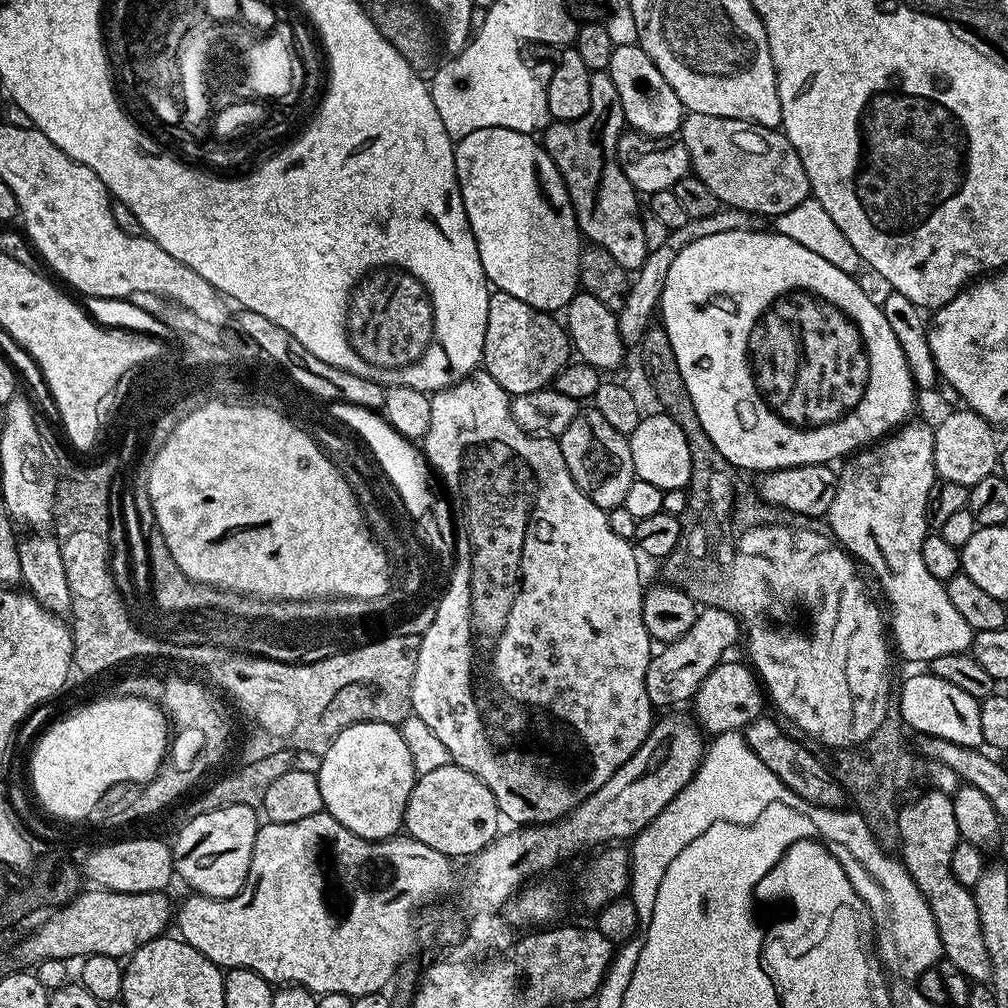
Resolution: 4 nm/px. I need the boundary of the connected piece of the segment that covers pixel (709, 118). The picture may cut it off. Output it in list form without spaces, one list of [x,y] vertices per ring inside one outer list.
[[[688,112],[680,125],[679,139],[683,140],[690,154],[692,172],[716,194],[721,205],[745,214],[775,218],[794,210],[798,202],[809,199],[812,187],[806,178],[806,166],[798,158],[798,150],[785,138],[783,131],[764,128],[761,124],[751,124],[734,118],[718,118],[714,114]]]

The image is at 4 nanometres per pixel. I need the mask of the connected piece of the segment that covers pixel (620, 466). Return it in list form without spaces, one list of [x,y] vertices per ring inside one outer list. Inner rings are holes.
[[[588,406],[575,416],[558,439],[562,458],[566,458],[566,466],[577,486],[600,508],[611,510],[621,507],[626,490],[630,490],[636,479],[628,437],[614,430],[614,426],[610,426],[610,422],[598,414],[595,406]]]

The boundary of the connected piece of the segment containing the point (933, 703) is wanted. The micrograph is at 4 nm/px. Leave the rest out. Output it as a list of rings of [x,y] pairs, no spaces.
[[[921,670],[917,676],[910,677],[901,688],[899,685],[898,696],[899,692],[900,719],[907,727],[909,724],[916,734],[942,738],[946,742],[954,742],[967,748],[980,748],[984,744],[980,701],[966,694],[966,690],[958,690],[958,686],[933,676],[927,670]]]

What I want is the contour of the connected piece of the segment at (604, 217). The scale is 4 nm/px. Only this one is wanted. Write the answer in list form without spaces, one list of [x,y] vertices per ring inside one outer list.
[[[596,70],[592,72],[592,85],[590,86],[590,110],[582,114],[577,120],[557,120],[549,123],[542,133],[542,143],[554,166],[562,174],[566,182],[566,190],[570,194],[570,202],[574,206],[576,221],[580,227],[581,237],[589,245],[606,250],[618,261],[618,266],[629,270],[639,270],[648,256],[643,224],[645,217],[642,212],[642,200],[636,187],[626,178],[622,166],[616,157],[616,147],[620,136],[626,131],[626,121],[622,110],[622,98],[618,98],[618,90],[614,82],[608,77],[607,71]]]

